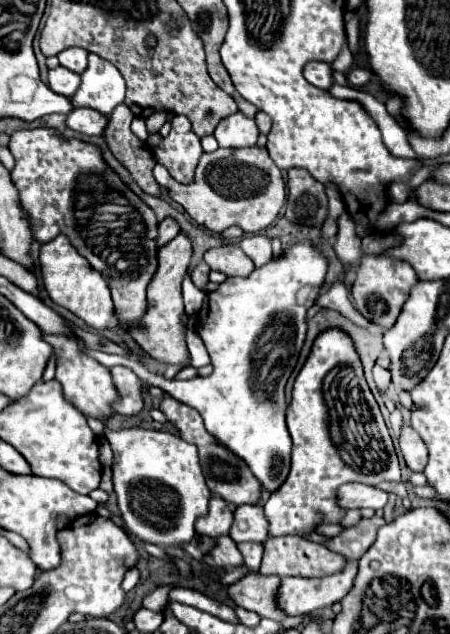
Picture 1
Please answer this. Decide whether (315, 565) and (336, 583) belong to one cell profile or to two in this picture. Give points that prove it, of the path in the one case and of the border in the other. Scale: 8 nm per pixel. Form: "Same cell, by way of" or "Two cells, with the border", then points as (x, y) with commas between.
Two cells, with the border (282, 579), (286, 577), (318, 578), (323, 576), (330, 576), (331, 574), (342, 572), (345, 569), (345, 566), (348, 566), (348, 563), (350, 561)

